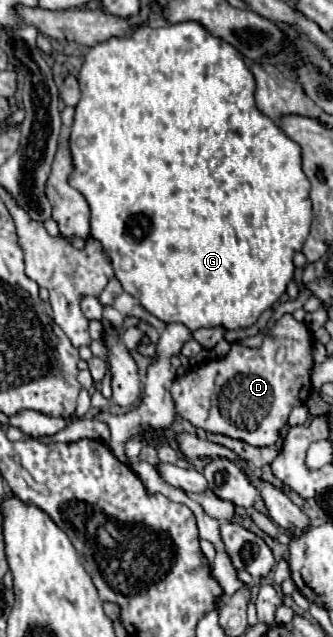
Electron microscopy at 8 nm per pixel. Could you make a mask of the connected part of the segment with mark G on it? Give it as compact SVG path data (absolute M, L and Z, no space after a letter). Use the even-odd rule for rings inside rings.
M181 22L161 28L139 26L129 38L109 38L85 50L85 60L79 70L79 88L81 100L75 108L75 122L71 126L71 156L75 166L69 184L85 196L91 208L91 236L103 242L103 250L109 254L115 278L121 282L123 290L137 298L155 318L165 324L181 322L193 332L213 326L223 326L227 330L253 326L257 318L285 294L293 278L293 254L303 248L309 236L311 200L309 180L301 170L301 148L285 136L271 118L255 108L255 78L245 66L243 56L221 38L209 34L199 22ZM137 140L141 144L139 148L133 146Z

